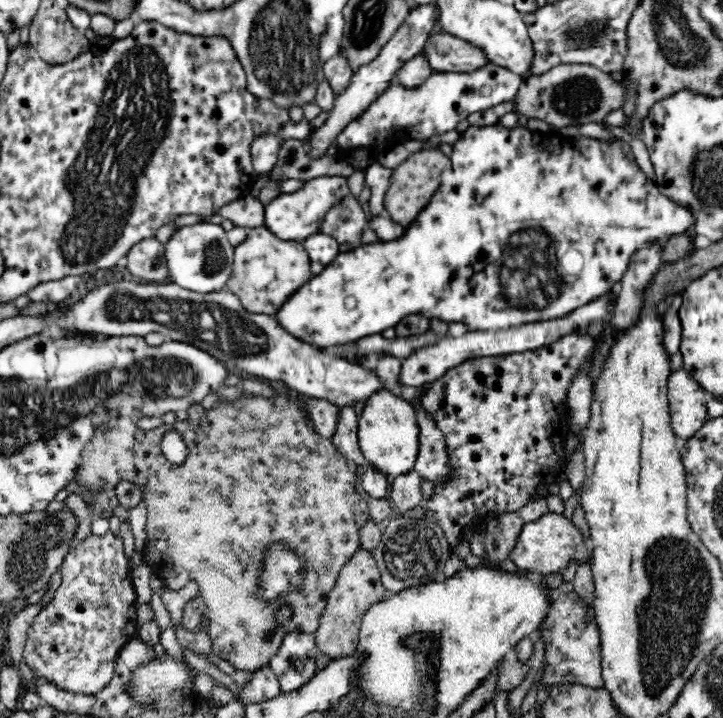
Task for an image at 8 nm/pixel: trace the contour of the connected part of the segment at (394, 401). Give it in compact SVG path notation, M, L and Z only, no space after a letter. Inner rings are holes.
M384 388L366 398L358 409L358 445L367 462L386 475L400 476L413 470L418 456L418 421L412 403Z

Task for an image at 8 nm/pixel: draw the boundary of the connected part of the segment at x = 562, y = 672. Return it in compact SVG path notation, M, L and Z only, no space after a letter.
M575 591L571 593L564 594L563 596L559 597L556 601L554 601L551 604L551 607L547 610L547 615L545 616L545 619L543 620L542 624L540 624L541 627L541 635L544 638L544 641L546 643L546 654L544 656L544 668L543 668L543 677L541 679L541 687L544 688L545 686L554 686L558 683L576 683L576 684L582 684L586 685L587 687L592 688L598 688L598 687L604 687L604 681L602 676L602 665L601 665L601 641L600 641L600 633L598 630L598 625L596 622L592 623L590 621L589 617L591 617L592 609L587 604L584 604L581 601L581 598L578 596L578 594L575 593Z

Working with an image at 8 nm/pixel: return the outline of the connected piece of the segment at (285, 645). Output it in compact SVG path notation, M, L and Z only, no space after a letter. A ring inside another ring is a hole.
M286 634L278 653L268 664L278 679L281 692L292 692L308 683L317 671L316 660L319 654L313 634Z

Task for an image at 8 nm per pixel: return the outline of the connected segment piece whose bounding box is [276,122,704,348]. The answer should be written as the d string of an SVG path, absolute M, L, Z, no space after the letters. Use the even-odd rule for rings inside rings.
M500 122L483 127L476 127L470 125L466 130L459 134L458 140L452 145L452 153L450 154L450 160L452 161L452 174L448 176L442 176L442 188L438 187L436 192L433 192L433 195L430 197L429 203L418 213L417 219L414 219L414 222L411 222L407 225L407 229L405 233L398 237L396 240L391 241L381 241L380 243L367 243L362 244L360 247L354 246L349 251L339 253L328 266L323 268L323 271L314 275L298 292L294 292L294 296L290 296L290 300L288 300L282 308L280 308L280 312L276 313L278 316L278 320L280 320L280 324L282 324L282 328L286 328L286 331L290 332L292 336L298 336L300 340L314 343L314 346L318 346L318 348L324 348L328 346L332 346L333 344L346 344L360 338L364 338L364 336L370 336L370 334L381 334L386 330L386 328L395 327L404 316L408 316L408 314L419 314L420 316L425 316L429 318L429 320L434 320L434 318L438 318L438 320L443 320L444 322L462 322L467 326L468 331L485 331L485 330L506 330L509 328L516 328L516 326L522 326L522 324L532 323L532 322L542 322L546 320L554 320L556 318L562 318L562 316L566 316L566 314L570 314L570 312L574 312L575 309L581 308L586 304L589 304L591 301L597 300L598 296L602 296L606 290L613 288L619 285L623 274L626 272L628 265L630 264L630 259L632 255L642 247L649 247L654 243L660 243L661 240L668 240L668 238L673 237L674 235L682 234L682 231L686 228L698 228L702 226L704 221L698 220L696 216L693 216L687 208L683 206L679 206L675 202L672 202L667 196L664 196L660 189L657 187L654 181L649 180L641 170L640 166L636 162L636 158L633 155L632 149L630 145L626 143L626 141L622 141L622 139L614 137L614 140L598 140L593 136L590 137L578 137L578 138L565 138L556 133L545 133L541 132L537 134L534 131L528 129L528 127L520 127L516 126L513 128L506 128Z

